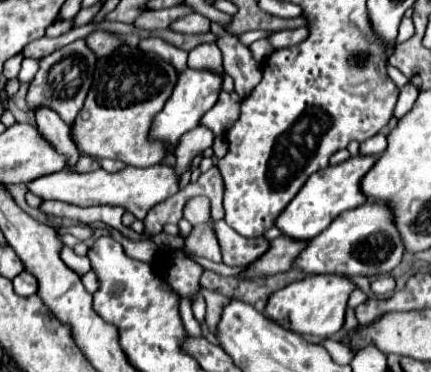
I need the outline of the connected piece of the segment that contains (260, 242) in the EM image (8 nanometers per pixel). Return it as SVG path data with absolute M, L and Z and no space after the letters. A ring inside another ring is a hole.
M226 221L214 223L214 231L222 247L222 259L230 267L254 263L258 257L262 257L268 251L268 245L270 245L270 241L264 235L260 237L238 235Z

